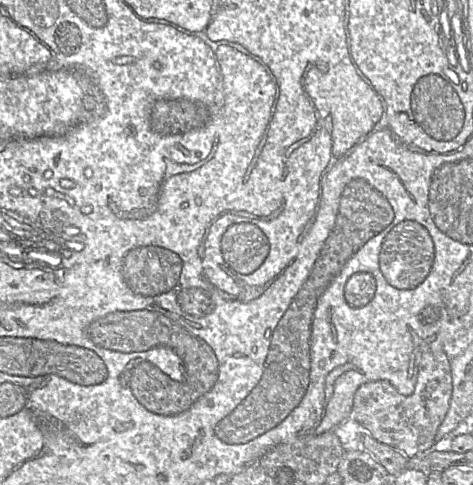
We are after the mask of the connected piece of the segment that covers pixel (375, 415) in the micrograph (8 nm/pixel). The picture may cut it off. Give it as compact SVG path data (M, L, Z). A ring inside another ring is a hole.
M435 350L435 351L427 351L421 354L420 362L418 365L418 374L417 374L417 381L415 384L414 392L411 395L405 396L400 394L393 385L391 385L386 380L377 380L377 381L370 381L362 384L354 395L354 403L352 408L351 416L357 422L359 422L364 428L366 428L372 437L374 437L377 441L389 445L394 449L402 452L408 459L416 456L418 453L422 453L426 450L432 450L434 444L434 439L436 433L443 422L447 411L450 407L450 400L452 397L453 392L453 382L452 382L452 372L451 372L451 360L448 358L446 353L443 350Z

